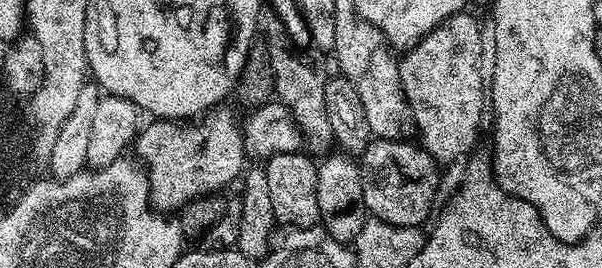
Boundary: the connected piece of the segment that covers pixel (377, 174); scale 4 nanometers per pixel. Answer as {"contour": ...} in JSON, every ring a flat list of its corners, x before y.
{"contour":[[374,138,367,150,361,152,359,166,363,181,365,210,372,218,382,219,396,227,421,227,424,219,429,214,430,216,434,214,433,202,437,199,437,186,441,183,440,177,437,176,439,164,424,147,404,139]]}

